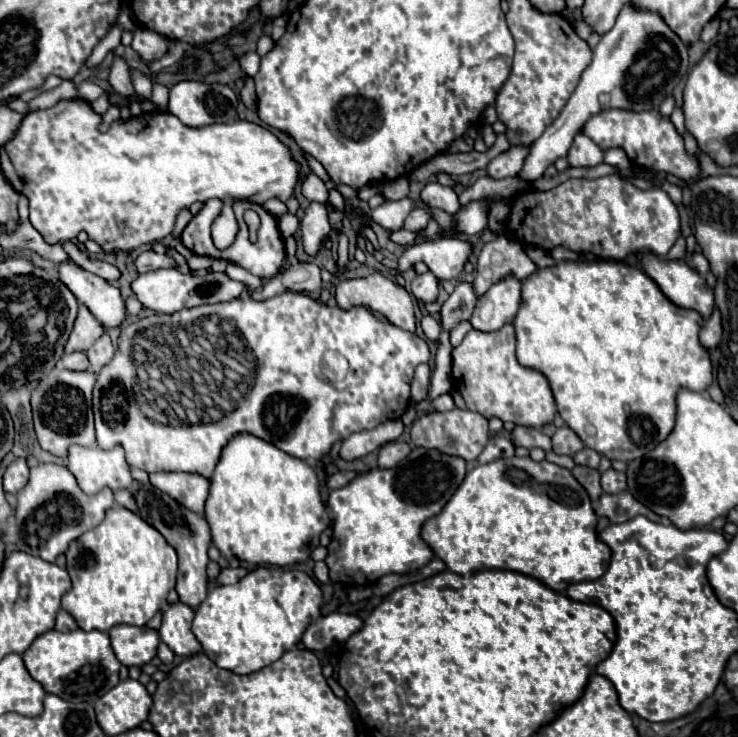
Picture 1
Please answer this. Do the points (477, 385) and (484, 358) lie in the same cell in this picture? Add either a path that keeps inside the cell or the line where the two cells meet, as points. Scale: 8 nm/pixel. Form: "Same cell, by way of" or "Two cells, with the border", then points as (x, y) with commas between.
Same cell, by way of (485, 373)

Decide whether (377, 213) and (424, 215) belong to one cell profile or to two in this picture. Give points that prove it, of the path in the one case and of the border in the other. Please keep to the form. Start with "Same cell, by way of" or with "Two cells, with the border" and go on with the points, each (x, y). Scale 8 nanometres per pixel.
Two cells, with the border (404, 227), (408, 214), (410, 214), (410, 212), (414, 208), (426, 208)

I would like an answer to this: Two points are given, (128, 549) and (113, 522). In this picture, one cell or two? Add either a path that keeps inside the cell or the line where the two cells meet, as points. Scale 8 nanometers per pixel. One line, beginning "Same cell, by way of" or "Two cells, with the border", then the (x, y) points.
Same cell, by way of (125, 534)

